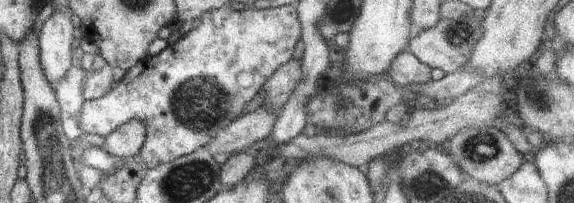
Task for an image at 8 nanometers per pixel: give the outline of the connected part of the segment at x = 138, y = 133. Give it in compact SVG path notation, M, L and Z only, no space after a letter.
M129 120L123 127L114 129L101 146L105 152L123 162L138 157L145 143L145 124L137 120Z

